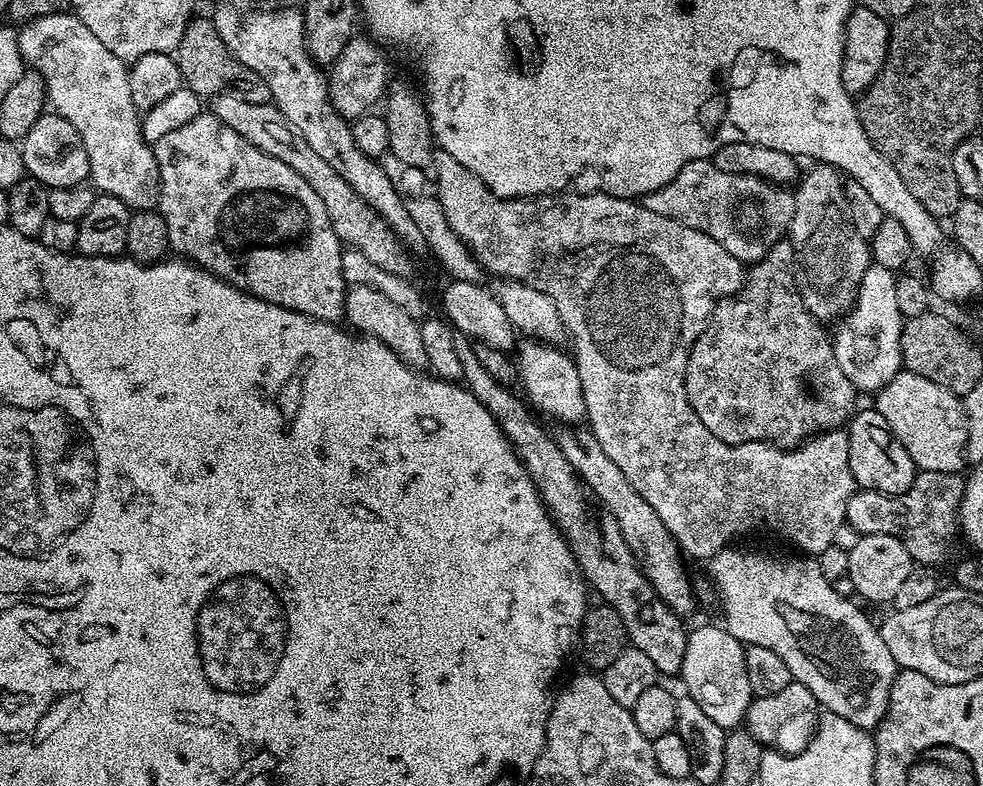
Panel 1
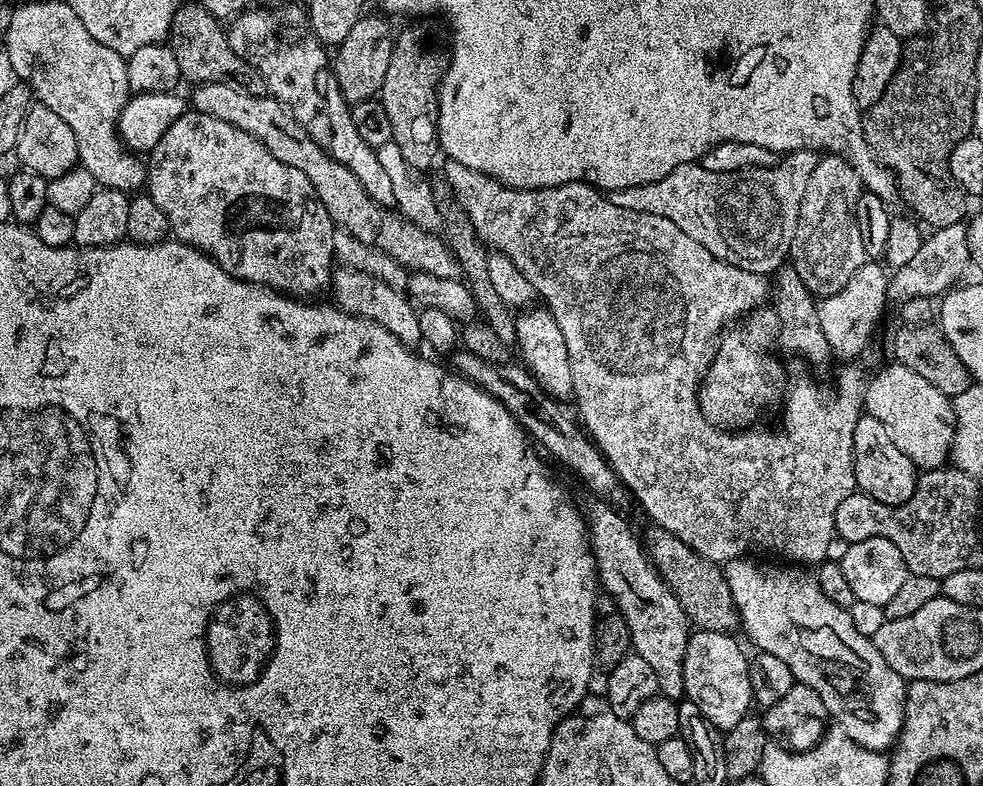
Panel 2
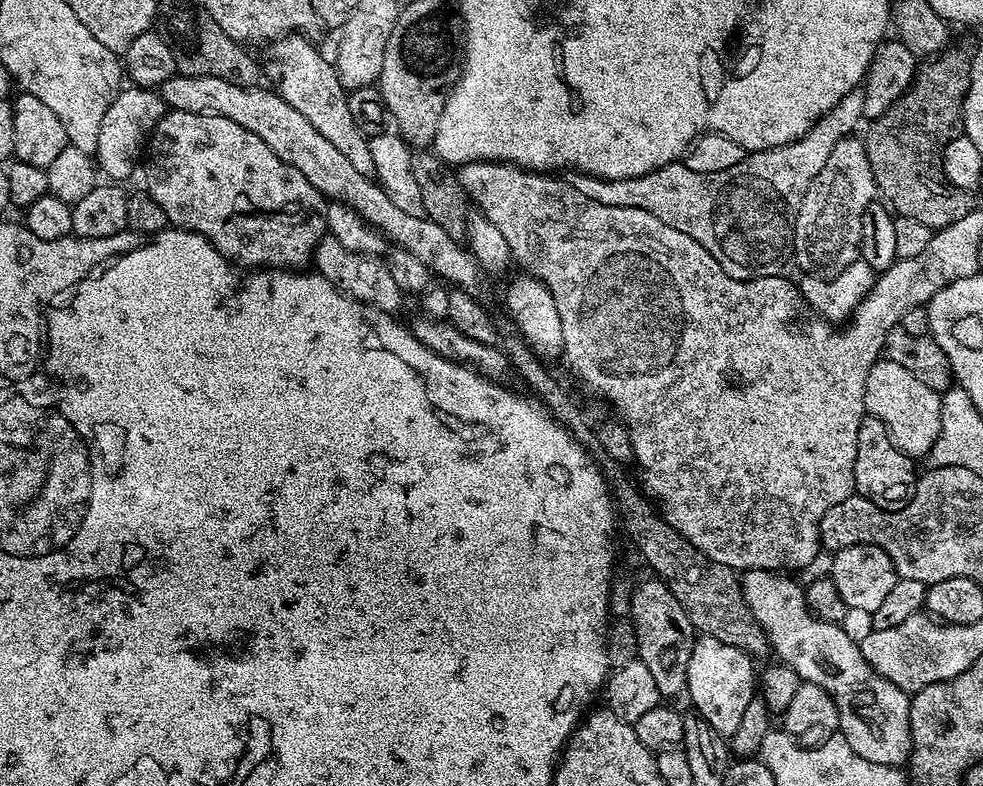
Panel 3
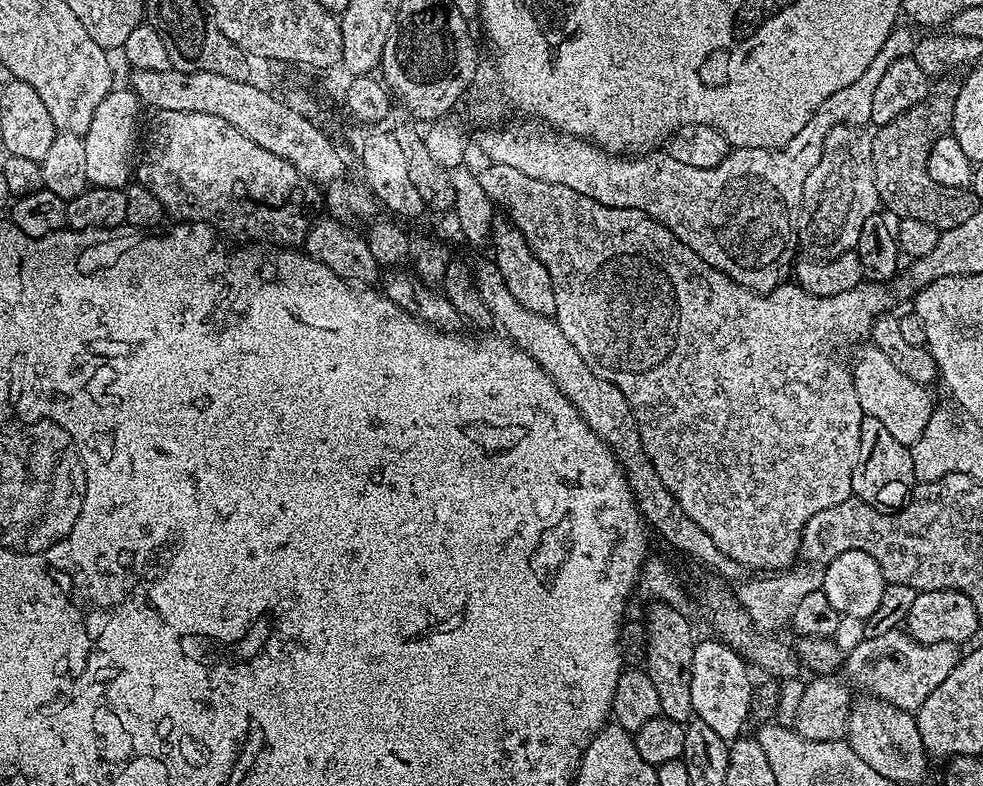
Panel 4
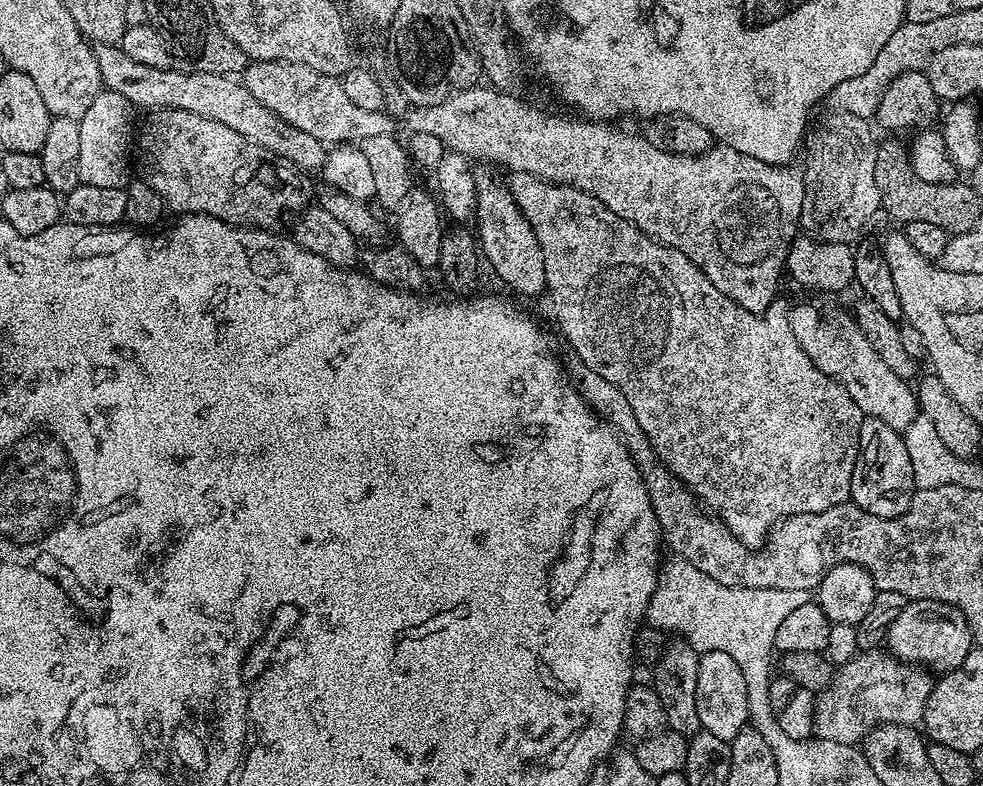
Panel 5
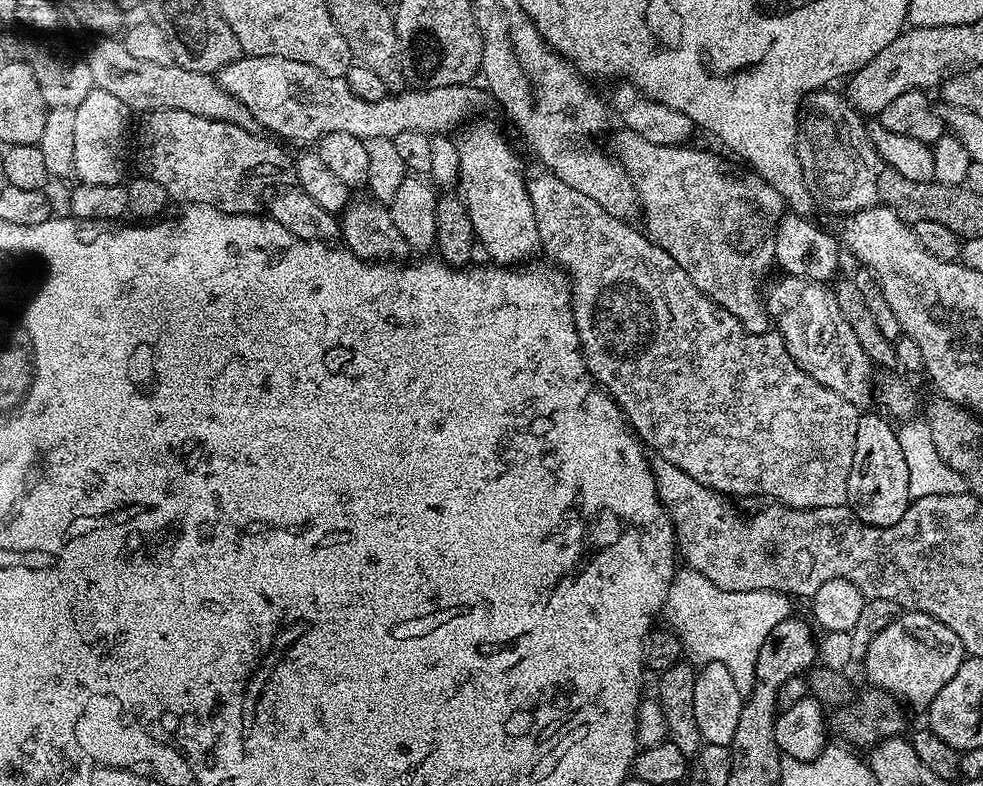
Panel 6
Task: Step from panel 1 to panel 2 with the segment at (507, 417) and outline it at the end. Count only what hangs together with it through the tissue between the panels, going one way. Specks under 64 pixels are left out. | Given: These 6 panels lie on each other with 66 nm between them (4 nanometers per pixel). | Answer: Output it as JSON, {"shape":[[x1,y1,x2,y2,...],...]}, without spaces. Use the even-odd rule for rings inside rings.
{"shape":[[591,498,582,504,582,515,588,526,588,545,592,547,592,556,596,560,596,578,601,589,604,588,612,595,616,603,615,611,626,622,632,639,632,652,641,656,654,670,656,687,659,695,669,696,679,701,685,695,684,690,684,659,688,649,690,621,683,612,678,598,665,584,655,566,649,560,648,553,639,535,632,533,632,528,611,508,613,505,604,498]]}

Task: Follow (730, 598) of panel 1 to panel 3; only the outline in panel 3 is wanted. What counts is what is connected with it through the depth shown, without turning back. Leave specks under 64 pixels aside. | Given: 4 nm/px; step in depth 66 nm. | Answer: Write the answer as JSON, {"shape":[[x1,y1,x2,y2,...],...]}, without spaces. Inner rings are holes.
{"shape":[[747,570,739,577,741,590,744,592,746,606,760,624,771,644,771,651,780,656,783,663,789,664,800,675,801,681,814,686,822,686,826,694,834,698,840,715,839,735,850,742,850,750,866,762,878,762,878,766,900,768,907,765,908,755,912,752,912,735,910,734,909,693,903,692,894,682,878,674,860,653,860,645,847,632,847,627,831,624,812,611,805,589,799,579,788,574,767,572,766,570]]}

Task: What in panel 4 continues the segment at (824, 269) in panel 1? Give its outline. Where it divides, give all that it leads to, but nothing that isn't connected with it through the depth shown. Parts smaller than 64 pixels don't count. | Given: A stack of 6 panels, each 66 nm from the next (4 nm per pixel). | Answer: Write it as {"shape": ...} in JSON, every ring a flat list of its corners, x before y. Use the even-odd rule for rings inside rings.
{"shape":[[839,124,826,134,822,162,806,178,800,216,796,220,799,247,809,248,816,258,841,256,855,249,866,218,877,215,880,195,874,182,872,132,859,124]]}

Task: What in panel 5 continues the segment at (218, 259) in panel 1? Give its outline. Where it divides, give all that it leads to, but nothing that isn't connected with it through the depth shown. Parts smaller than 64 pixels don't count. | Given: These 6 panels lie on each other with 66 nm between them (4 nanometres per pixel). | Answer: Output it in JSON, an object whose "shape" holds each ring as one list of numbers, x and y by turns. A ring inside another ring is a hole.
{"shape":[[157,108,147,116,148,121,140,132,139,175,162,194,165,209,173,208,176,214,206,214,227,224,272,230,287,212,299,213,313,203,314,188,312,192,311,182,304,177,305,169,242,138,230,126,202,118,202,114,190,114,190,110]]}

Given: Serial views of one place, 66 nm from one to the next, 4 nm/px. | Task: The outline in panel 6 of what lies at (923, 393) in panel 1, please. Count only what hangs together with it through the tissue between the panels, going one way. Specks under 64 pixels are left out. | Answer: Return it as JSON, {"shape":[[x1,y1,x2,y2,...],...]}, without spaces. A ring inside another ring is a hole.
{"shape":[[787,274,779,277,763,293,764,311,768,313,775,331,780,333,782,342,794,358,794,362,810,378,822,386,842,394,851,404,863,406,868,395,873,395,872,371,874,365,868,355,858,346,858,338,850,322,842,315,835,291,827,283]]}

